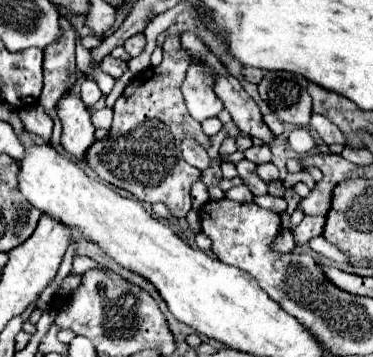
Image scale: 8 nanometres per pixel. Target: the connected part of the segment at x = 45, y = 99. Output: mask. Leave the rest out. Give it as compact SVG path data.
M60 16L60 38L56 44L44 48L44 88L40 96L40 104L44 112L50 114L56 108L58 98L70 90L78 80L76 70L76 32L70 24L68 16Z

